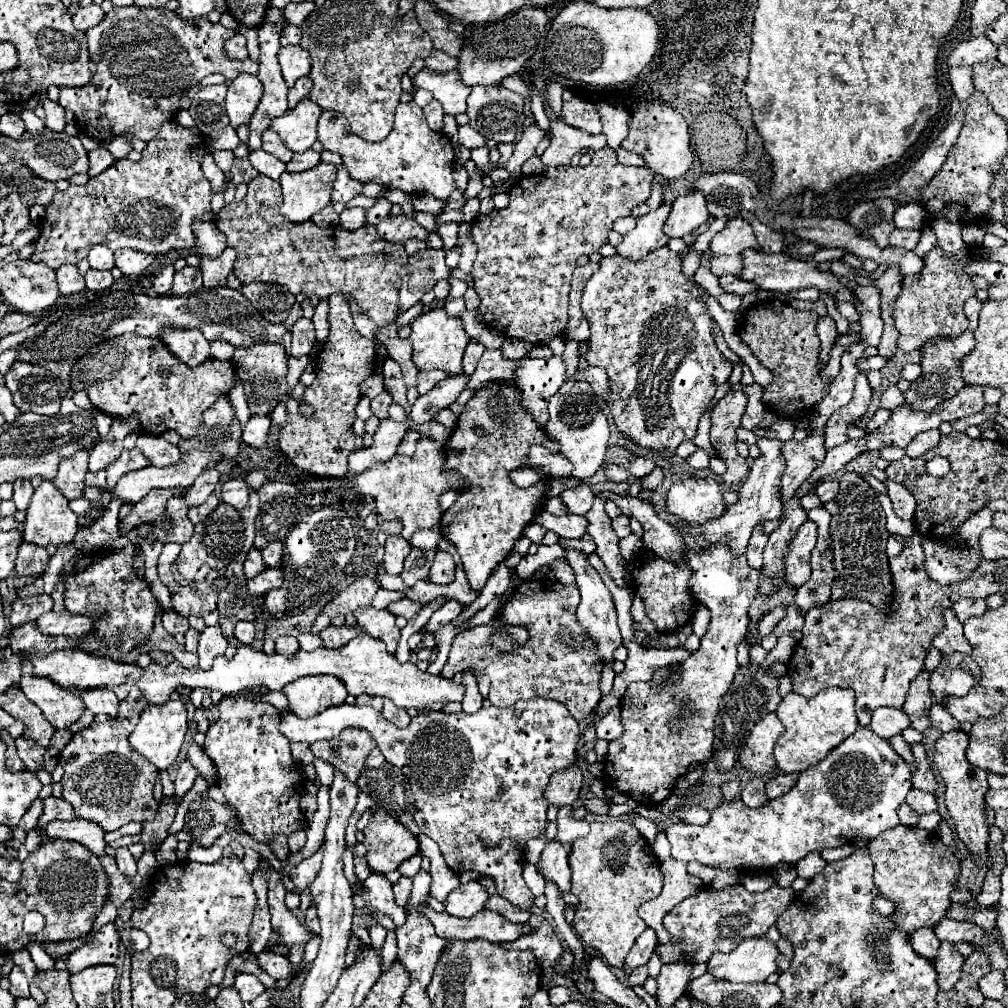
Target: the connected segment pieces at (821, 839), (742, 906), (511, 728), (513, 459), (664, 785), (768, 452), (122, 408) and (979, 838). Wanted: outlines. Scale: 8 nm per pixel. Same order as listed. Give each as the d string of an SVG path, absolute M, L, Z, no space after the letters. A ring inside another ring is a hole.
M860 727L838 747L834 747L826 759L810 765L798 775L796 785L778 799L770 799L762 807L748 807L740 799L722 803L712 811L710 823L704 827L690 823L676 823L666 829L668 841L672 845L672 859L676 861L698 861L702 865L720 869L720 871L744 871L744 873L772 873L780 863L796 865L808 853L822 853L828 847L852 845L858 839L874 839L882 831L896 827L898 809L904 803L910 785L910 767L908 763L890 747L886 739L872 735L868 727Z
M742 885L712 889L704 887L698 895L680 901L664 915L664 927L672 935L668 945L658 945L656 951L662 963L672 963L682 955L694 955L694 963L708 963L714 951L728 953L736 943L746 937L762 937L778 921L778 917L790 907L794 897L792 889L774 885L762 893L750 893Z
M532 697L504 709L482 707L476 713L420 711L416 717L412 717L406 729L398 729L396 725L388 723L382 713L370 707L344 703L340 707L330 707L328 711L306 721L298 719L294 713L284 713L280 727L290 741L306 743L334 739L346 727L360 727L370 731L386 761L396 765L408 777L416 799L414 821L424 835L438 843L448 867L454 873L476 871L480 875L488 875L496 881L498 895L516 903L518 907L532 907L534 897L522 879L526 841L542 835L542 831L546 829L548 799L544 797L544 791L548 787L548 779L554 771L558 771L558 767L568 767L570 763L574 763L574 753L580 741L578 721L562 703Z
M490 381L482 385L466 403L456 429L444 445L446 463L442 471L458 473L468 487L458 489L456 503L442 513L440 531L458 549L468 581L476 591L484 587L490 573L510 555L514 543L548 499L550 477L546 477L540 467L528 463L528 449L542 445L550 453L560 451L560 443L536 425L532 413L524 409L520 401L520 389L512 381ZM478 429L482 435L478 435ZM520 467L538 473L538 481L528 489L516 487L510 479L510 473Z
M616 493L608 495L624 515L634 515L644 527L644 547L652 549L658 555L670 559L672 555L686 553L688 565L692 567L690 587L700 603L712 611L712 621L702 637L700 649L688 657L684 663L676 665L682 679L672 679L672 683L664 683L664 687L652 687L652 683L634 681L628 685L620 711L622 711L622 737L610 741L608 757L604 761L604 777L606 783L616 787L620 793L636 799L638 803L662 803L672 795L676 781L684 775L694 763L702 763L710 759L712 739L714 739L714 717L718 713L718 705L726 695L736 671L736 647L744 639L746 629L750 625L748 609L758 597L758 587L762 581L762 569L754 569L748 565L744 555L736 555L730 547L708 547L706 553L690 553L680 533L674 527L660 519L654 507L648 501L640 501L636 497L620 497ZM684 707L692 707L696 715L688 719L686 725L670 725L670 721L680 715Z
M762 437L762 439L758 439L758 447L760 447L762 455L758 459L754 459L750 475L738 491L738 503L730 505L728 511L720 519L712 519L700 527L702 529L700 533L706 543L716 543L722 535L728 535L734 551L746 551L754 525L758 525L766 519L776 519L780 515L780 479L782 479L782 471L784 471L784 455L780 451L782 441Z
M120 335L120 337L114 337L114 339L106 339L104 343L92 347L92 349L74 365L74 369L72 369L72 389L74 389L74 391L84 389L84 391L88 393L92 405L98 407L100 411L104 411L104 413L108 413L108 415L116 415L116 417L128 417L130 413L138 413L138 417L140 417L140 421L142 421L142 431L144 431L144 433L148 433L148 435L162 435L162 433L168 431L168 429L176 429L182 439L192 439L192 437L196 437L196 435L202 431L202 427L204 427L204 411L210 409L222 395L228 395L232 387L234 387L234 367L230 365L230 361L206 359L206 361L200 363L198 367L188 367L188 365L184 365L180 359L176 359L176 357L164 347L164 343L160 343L160 339L148 339L148 337L140 337L140 335Z
M960 729L960 731L948 731L942 733L940 739L934 743L934 755L932 761L946 785L946 807L950 817L954 819L956 825L956 833L958 837L964 841L964 845L968 847L970 855L980 857L980 861L984 863L986 857L986 841L988 841L988 823L986 823L986 807L984 807L984 795L988 791L988 783L986 783L986 771L974 767L972 763L968 763L964 751L968 747L968 735Z

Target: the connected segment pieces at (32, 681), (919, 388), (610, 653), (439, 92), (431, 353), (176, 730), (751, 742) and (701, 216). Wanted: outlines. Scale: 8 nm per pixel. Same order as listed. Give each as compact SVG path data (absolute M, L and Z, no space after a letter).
M28 659L22 661L20 689L32 703L40 707L40 711L54 725L54 729L70 727L74 721L80 719L84 711L84 705L72 691L52 683L52 679L48 677L32 675L32 663L28 663Z
M966 331L964 335L956 337L956 339L948 339L948 337L936 337L932 341L928 341L920 351L926 351L926 361L922 361L922 375L910 385L908 391L904 391L904 399L906 399L906 407L910 407L912 411L932 411L936 405L940 405L942 401L954 397L962 387L964 381L960 379L960 365L958 361L972 351L974 345L974 335L970 331Z
M566 549L566 561L570 563L570 567L574 569L574 575L576 575L576 585L580 589L580 595L582 595L582 601L578 605L578 611L576 611L576 617L578 617L578 623L586 629L586 633L590 635L590 639L594 641L594 647L596 647L596 655L600 659L602 665L612 665L614 663L614 651L622 645L622 635L620 635L620 629L618 629L618 623L616 623L616 609L614 609L614 601L612 601L612 595L608 591L608 587L602 583L600 575L596 573L596 569L592 569L586 561L586 555L582 551L576 551L576 549Z
M422 69L416 77L412 77L414 89L426 89L434 95L436 101L442 103L446 115L458 115L466 111L466 97L470 87L464 87L456 79L456 69L452 71L432 71Z
M430 309L416 317L412 323L412 333L410 333L410 343L412 343L412 361L420 371L430 371L430 369L442 369L450 375L460 375L462 373L462 355L468 345L468 335L462 327L462 321L458 317L448 317L444 309Z
M166 701L164 705L146 705L136 729L130 733L128 741L138 751L142 757L146 757L150 763L154 763L158 769L168 769L182 747L184 735L188 729L188 719L186 719L186 705L182 701Z
M768 713L764 719L760 719L754 725L746 745L740 749L740 765L752 771L754 775L772 773L776 765L772 747L782 733L784 733L784 725L776 717L776 713Z
M688 191L676 199L670 217L666 219L664 233L668 237L684 237L710 217L702 191Z

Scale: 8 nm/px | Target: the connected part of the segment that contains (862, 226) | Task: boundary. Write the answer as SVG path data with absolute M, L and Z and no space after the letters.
M874 199L858 203L850 209L848 223L858 227L858 231L876 241L878 247L888 247L888 237L894 231L894 209L896 201L892 199Z

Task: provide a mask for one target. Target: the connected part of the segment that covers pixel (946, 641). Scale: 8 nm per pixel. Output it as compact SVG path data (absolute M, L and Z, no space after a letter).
M946 609L946 611L944 611L944 629L934 637L932 645L934 645L936 649L940 649L942 653L944 653L944 651L960 651L960 653L970 655L972 647L970 647L970 643L964 639L962 623L960 623L958 617L954 615L954 609Z

